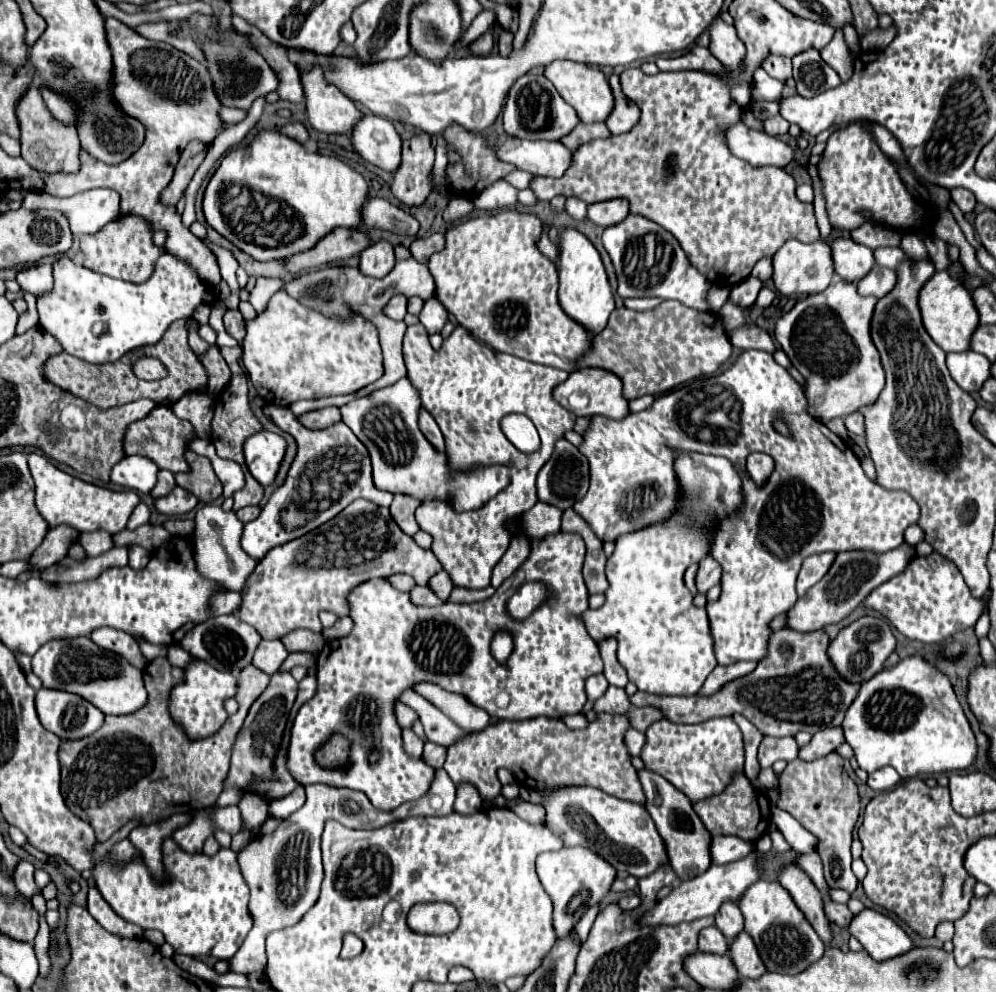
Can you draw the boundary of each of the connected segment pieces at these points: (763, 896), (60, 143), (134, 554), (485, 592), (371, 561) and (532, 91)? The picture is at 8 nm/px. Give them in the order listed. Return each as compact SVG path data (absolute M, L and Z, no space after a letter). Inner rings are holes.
M754 882L738 900L738 908L744 916L744 930L752 936L768 972L800 974L822 958L824 942L778 882Z
M30 84L28 90L20 96L16 104L16 118L20 126L20 150L22 158L36 170L42 172L76 172L78 170L78 134L70 126L62 126L52 118L48 108L42 102L42 96L36 84Z
M132 546L128 556L130 556L130 568L144 568L150 560L150 552L140 546Z
M454 588L448 602L480 602L494 594L494 588L482 588L482 590L468 590L468 588Z
M354 500L346 510L314 532L272 548L266 558L258 562L258 568L242 590L244 600L238 616L242 622L254 626L266 640L282 638L298 628L322 632L318 612L326 608L338 616L348 616L344 596L364 580L404 572L410 574L416 584L426 584L428 578L440 570L442 566L436 556L416 546L416 542L394 524L388 508L378 508L370 500Z
M528 72L514 82L508 94L508 102L504 106L504 132L516 138L528 140L560 140L566 136L574 124L578 124L578 116L574 108L570 108L556 92L556 88L542 74Z

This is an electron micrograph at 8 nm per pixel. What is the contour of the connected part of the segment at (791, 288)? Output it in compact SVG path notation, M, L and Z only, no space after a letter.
M788 240L772 256L772 266L774 266L774 274L772 274L774 288L784 296L822 292L834 280L834 264L832 264L832 256L830 256L830 246L822 240L812 242L812 244Z

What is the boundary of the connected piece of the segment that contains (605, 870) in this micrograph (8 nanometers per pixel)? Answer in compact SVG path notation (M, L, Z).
M564 846L558 852L544 852L538 856L536 868L542 886L546 888L546 892L554 902L556 936L566 936L566 932L570 932L570 928L580 920L586 908L602 902L602 898L610 890L610 884L616 878L616 870L602 856L582 846L574 846L574 848Z

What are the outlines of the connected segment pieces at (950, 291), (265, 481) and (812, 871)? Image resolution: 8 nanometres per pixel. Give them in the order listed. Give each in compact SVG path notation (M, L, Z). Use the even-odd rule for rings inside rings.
M934 272L918 292L918 306L926 332L944 352L964 352L970 348L970 336L978 326L978 312L970 300L970 292L948 272Z
M260 430L244 442L246 466L262 486L268 486L274 482L278 466L284 458L284 452L286 452L286 442L282 436L274 432Z
M810 852L810 854L800 854L796 858L796 864L810 876L810 880L816 884L816 888L822 892L822 898L824 902L828 902L830 898L824 896L826 894L826 880L824 880L824 874L822 874L822 862L820 862L820 856L816 852Z

